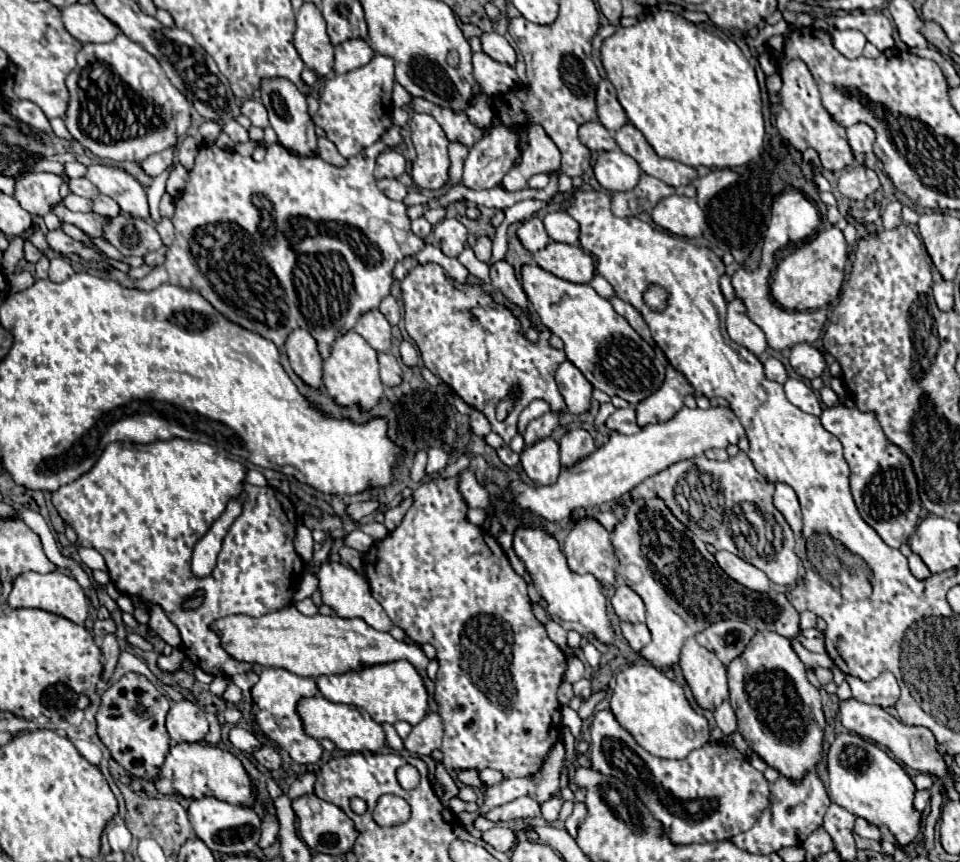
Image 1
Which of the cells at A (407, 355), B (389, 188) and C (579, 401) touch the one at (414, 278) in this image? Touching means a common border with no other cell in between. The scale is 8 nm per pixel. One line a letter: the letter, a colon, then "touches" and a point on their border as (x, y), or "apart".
A: touches (418, 351)
B: apart
C: touches (557, 385)

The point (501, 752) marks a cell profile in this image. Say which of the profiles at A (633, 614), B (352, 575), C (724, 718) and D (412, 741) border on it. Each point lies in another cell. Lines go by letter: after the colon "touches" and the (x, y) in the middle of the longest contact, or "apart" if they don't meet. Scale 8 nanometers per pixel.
A: apart
B: touches (377, 601)
C: apart
D: touches (443, 728)

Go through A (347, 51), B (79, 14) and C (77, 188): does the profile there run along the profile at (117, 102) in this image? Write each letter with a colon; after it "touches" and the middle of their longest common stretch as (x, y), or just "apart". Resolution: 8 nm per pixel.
A: apart
B: touches (102, 42)
C: apart

